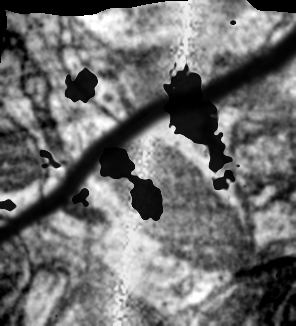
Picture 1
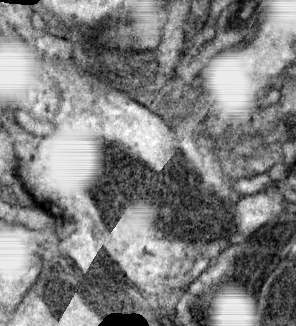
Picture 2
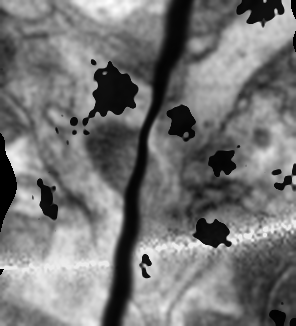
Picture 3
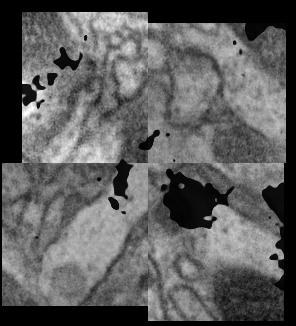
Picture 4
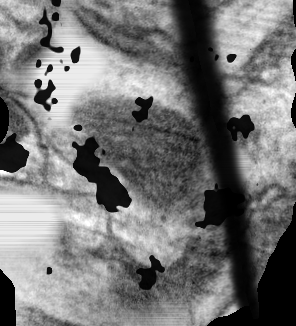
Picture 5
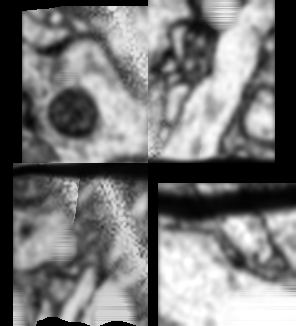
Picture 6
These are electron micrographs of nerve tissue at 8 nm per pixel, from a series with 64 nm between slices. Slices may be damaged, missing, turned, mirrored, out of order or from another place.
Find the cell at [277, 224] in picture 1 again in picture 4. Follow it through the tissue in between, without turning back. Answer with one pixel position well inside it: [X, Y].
[131, 78]

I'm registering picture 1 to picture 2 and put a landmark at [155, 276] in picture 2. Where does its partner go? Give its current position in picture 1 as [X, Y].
[165, 293]

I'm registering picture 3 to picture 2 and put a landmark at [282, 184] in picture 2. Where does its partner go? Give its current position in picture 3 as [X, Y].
[256, 192]

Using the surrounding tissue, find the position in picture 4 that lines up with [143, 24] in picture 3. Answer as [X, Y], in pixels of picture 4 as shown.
[260, 174]

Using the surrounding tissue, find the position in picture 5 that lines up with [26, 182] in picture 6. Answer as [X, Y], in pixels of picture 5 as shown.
[155, 165]

